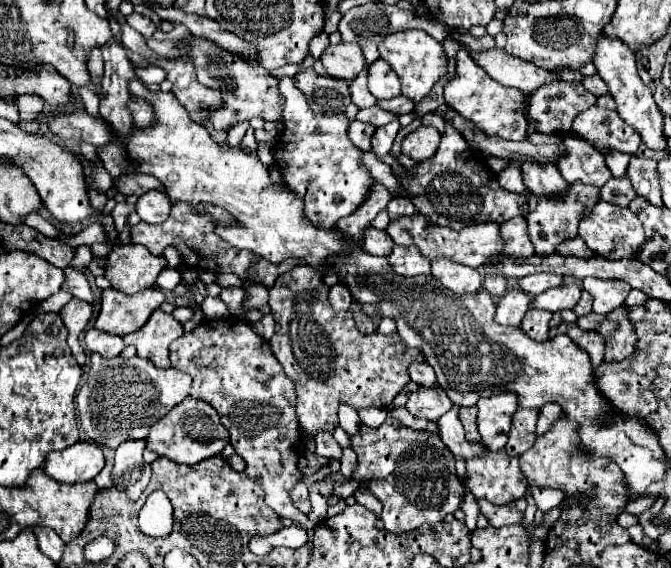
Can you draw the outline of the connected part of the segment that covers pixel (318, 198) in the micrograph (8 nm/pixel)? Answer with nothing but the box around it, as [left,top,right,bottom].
[276,77,374,229]

